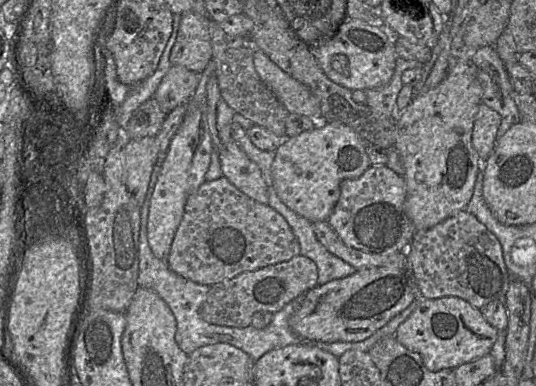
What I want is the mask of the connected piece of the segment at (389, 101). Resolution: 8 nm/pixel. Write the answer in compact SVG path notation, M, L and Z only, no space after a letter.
M398 57L396 59L394 74L383 87L363 90L366 94L366 104L374 111L394 117L397 122L397 117L400 114L396 107L396 100L400 90L403 87L401 76L408 69L422 67L423 64L418 61L408 61Z

